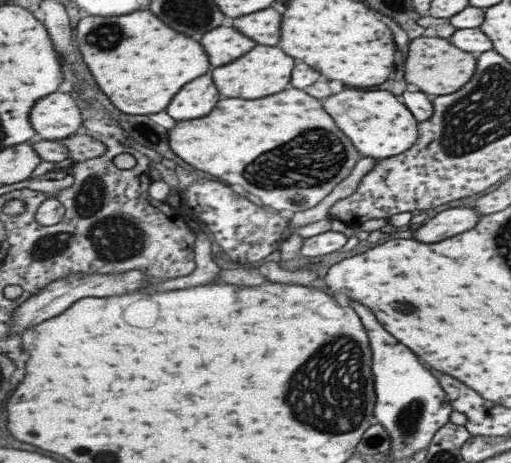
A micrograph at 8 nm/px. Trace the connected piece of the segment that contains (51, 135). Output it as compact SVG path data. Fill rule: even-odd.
M54 93L36 105L36 113L32 113L32 121L36 121L36 133L44 140L60 141L83 132L84 115L80 103L68 93Z

